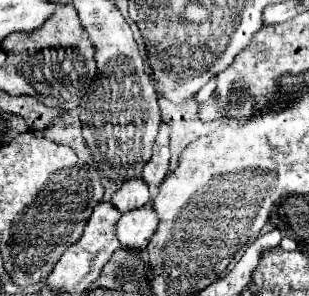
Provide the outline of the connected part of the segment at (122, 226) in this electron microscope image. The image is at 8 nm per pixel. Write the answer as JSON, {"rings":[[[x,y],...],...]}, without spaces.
{"rings":[[[148,203],[142,205],[140,209],[126,211],[116,225],[116,235],[122,245],[130,249],[144,249],[156,227],[158,227],[158,215],[154,213],[152,203]]]}

